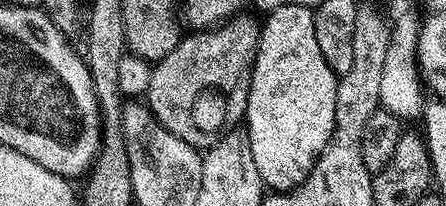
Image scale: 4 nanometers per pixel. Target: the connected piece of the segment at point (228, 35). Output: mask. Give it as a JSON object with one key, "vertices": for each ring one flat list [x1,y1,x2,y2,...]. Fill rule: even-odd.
{"vertices":[[235,17,229,20,228,24,215,28,210,32,190,33,190,36,179,38,178,44,172,49,172,53,168,53,164,58,157,60,150,68,150,80,148,81,148,89,144,96,144,103,154,116,155,122,167,130,168,133,174,134,180,140,187,142,188,145,197,149,209,149,214,147,226,135,235,130,246,118,246,106,248,105,248,93,250,92,250,82,252,81,252,69,256,61,256,53,258,52,258,36,260,34,259,24,253,23,250,19,242,19,246,17]]}

